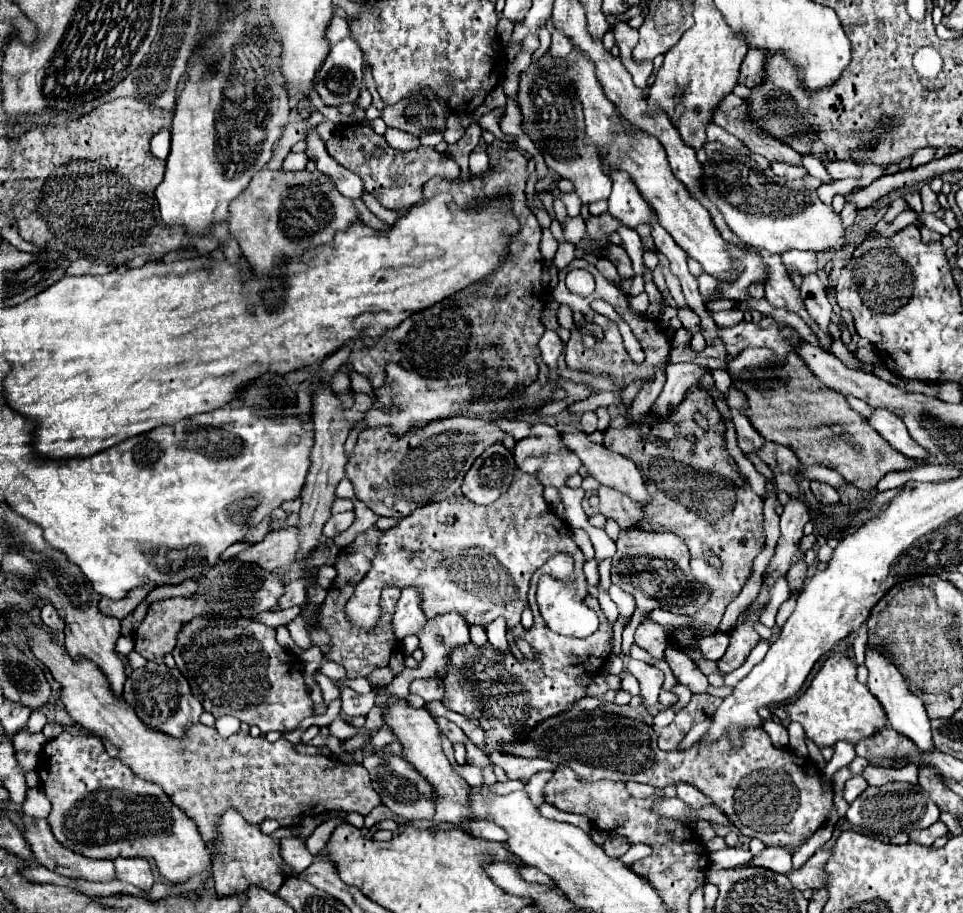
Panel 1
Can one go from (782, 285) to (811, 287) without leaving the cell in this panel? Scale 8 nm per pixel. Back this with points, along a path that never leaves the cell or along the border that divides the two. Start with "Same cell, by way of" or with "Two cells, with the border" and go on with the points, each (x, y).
Two cells, with the border (799, 287), (808, 314), (828, 334)

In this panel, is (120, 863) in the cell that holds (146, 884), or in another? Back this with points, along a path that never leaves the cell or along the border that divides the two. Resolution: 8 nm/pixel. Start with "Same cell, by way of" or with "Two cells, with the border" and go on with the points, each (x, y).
Same cell, by way of (135, 873)

